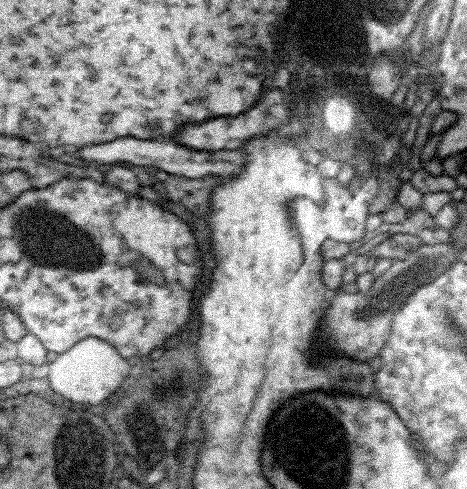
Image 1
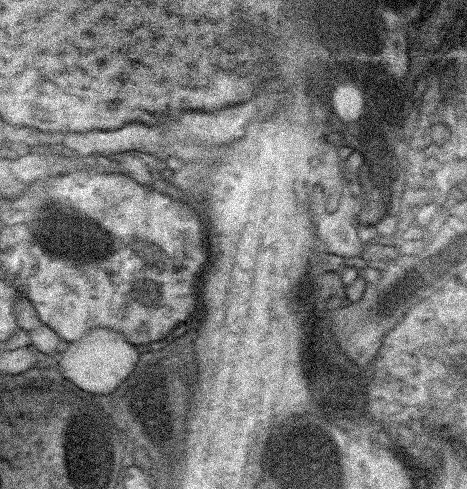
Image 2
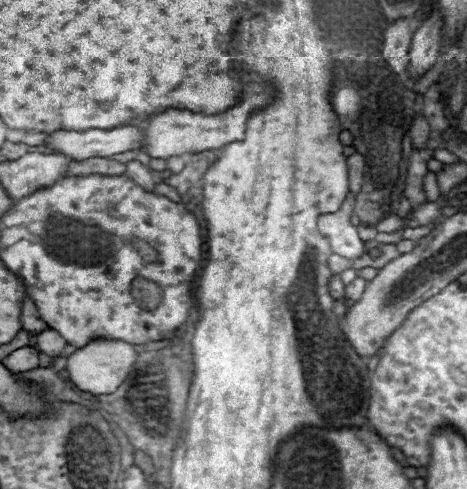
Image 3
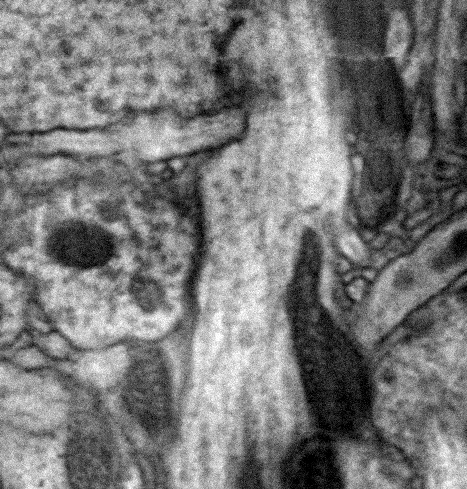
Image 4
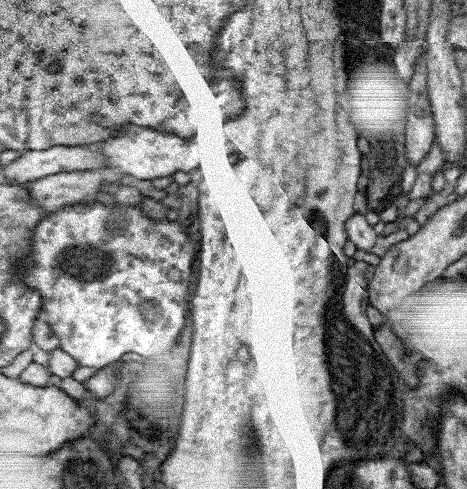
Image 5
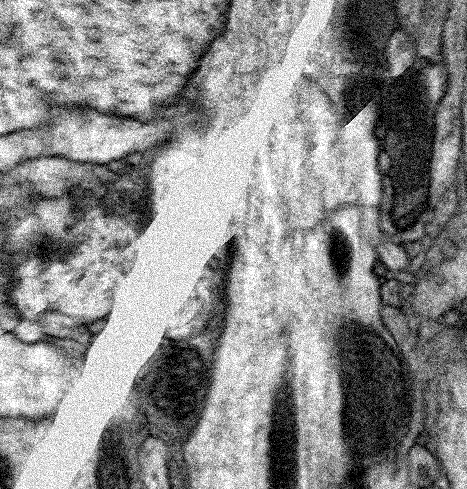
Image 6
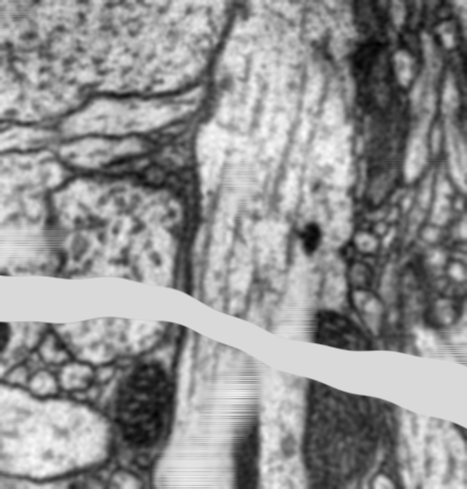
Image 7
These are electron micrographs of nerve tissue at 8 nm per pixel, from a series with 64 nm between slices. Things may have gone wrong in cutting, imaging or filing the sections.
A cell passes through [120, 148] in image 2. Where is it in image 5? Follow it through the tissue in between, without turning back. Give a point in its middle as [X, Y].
[35, 165]

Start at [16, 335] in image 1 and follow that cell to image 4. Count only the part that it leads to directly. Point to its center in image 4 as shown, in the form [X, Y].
[36, 320]

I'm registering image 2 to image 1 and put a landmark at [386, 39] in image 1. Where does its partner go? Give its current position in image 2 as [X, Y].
[395, 26]

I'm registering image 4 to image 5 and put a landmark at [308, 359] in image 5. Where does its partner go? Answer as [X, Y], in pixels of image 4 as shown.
[278, 352]

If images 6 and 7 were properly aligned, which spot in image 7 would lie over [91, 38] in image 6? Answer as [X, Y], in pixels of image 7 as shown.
[132, 30]

